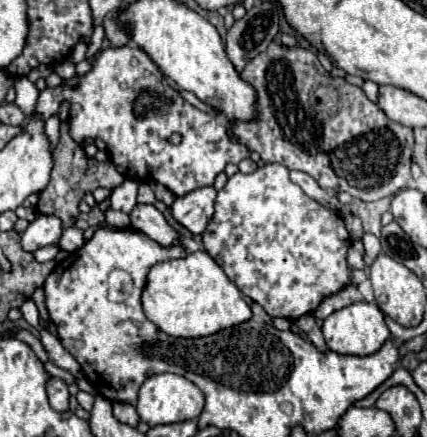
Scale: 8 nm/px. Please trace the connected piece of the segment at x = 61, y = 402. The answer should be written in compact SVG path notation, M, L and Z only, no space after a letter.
M50 378L48 384L46 384L46 390L48 390L48 400L50 400L50 406L56 410L56 412L64 412L68 410L68 386L58 380L58 378Z

